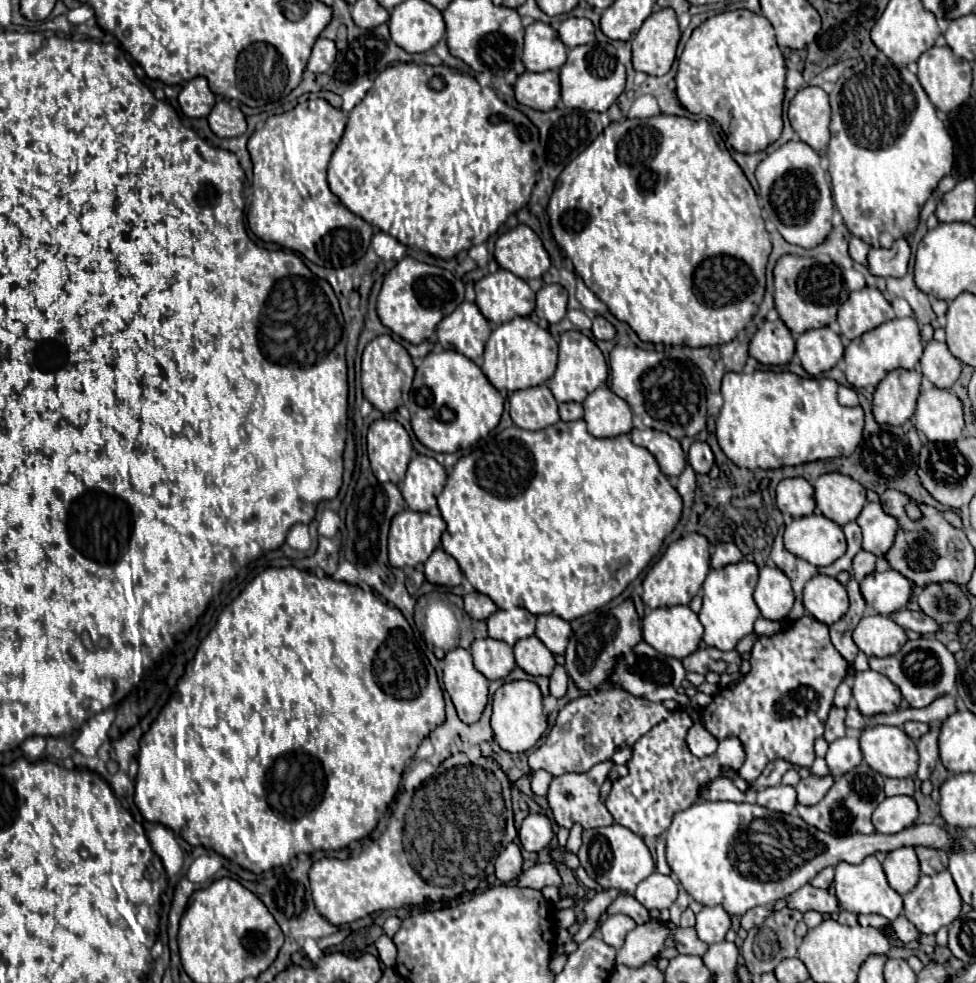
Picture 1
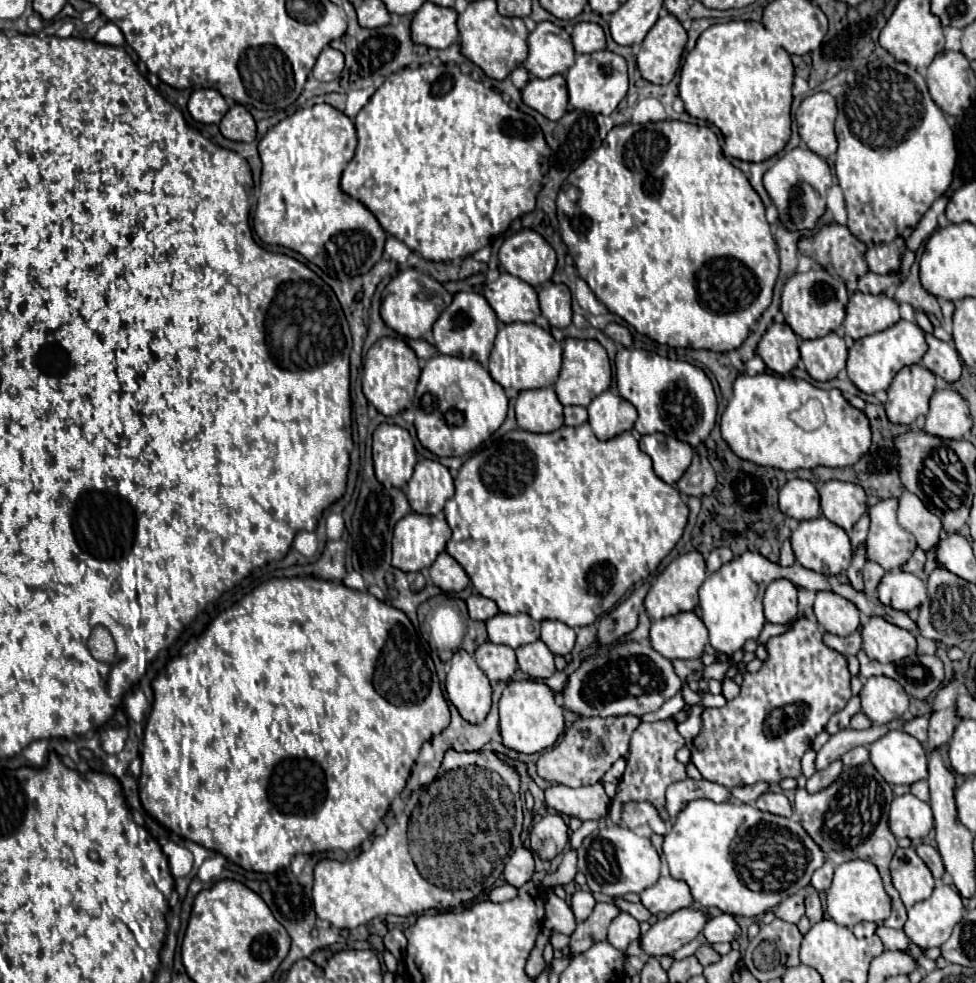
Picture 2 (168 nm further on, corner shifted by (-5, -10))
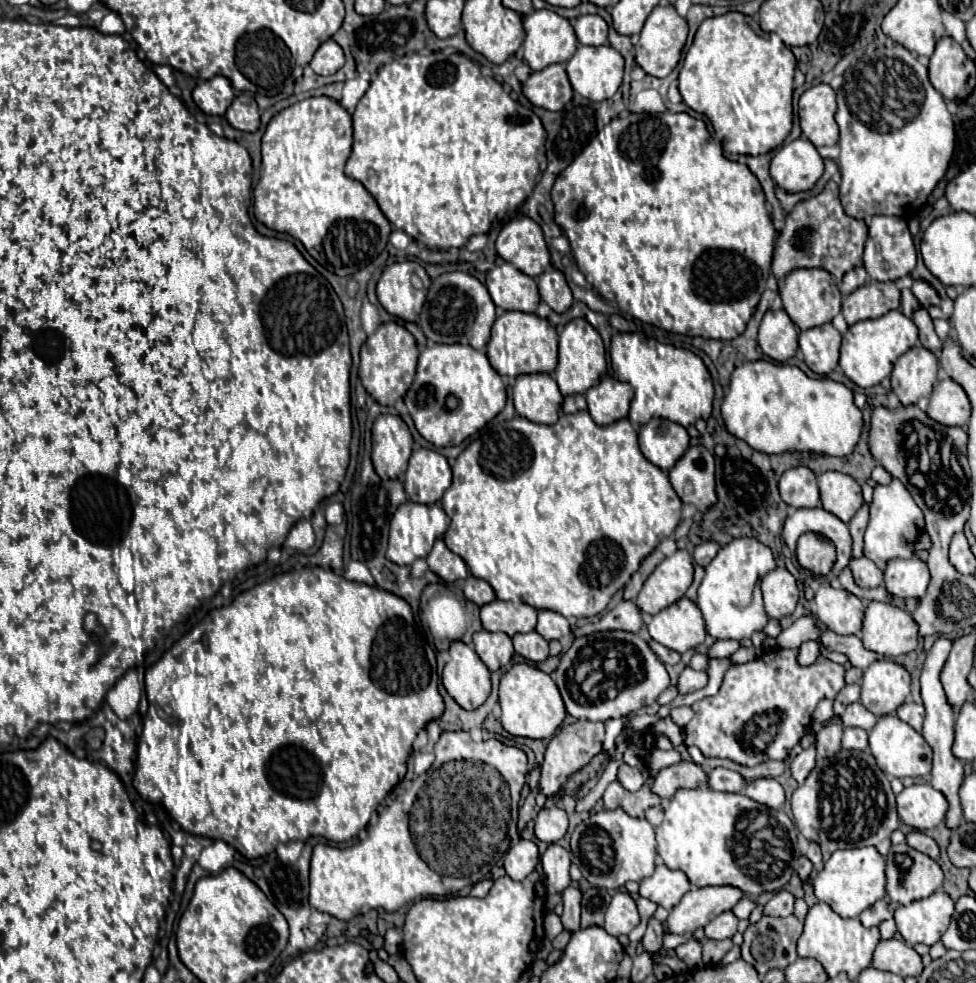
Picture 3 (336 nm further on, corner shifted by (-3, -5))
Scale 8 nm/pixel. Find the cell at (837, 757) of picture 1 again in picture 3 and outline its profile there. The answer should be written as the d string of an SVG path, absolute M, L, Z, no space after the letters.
M845 728L843 748L847 750L867 750L867 732L861 728Z

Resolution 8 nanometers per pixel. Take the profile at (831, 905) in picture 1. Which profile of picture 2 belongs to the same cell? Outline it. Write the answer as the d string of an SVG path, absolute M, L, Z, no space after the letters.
M791 895L787 897L781 905L773 909L777 919L789 921L789 923L799 923L799 919L805 915L805 905L803 905L803 895Z

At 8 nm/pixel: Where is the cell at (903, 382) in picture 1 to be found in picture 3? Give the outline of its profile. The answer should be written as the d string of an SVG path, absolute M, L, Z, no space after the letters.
M923 346L907 350L893 368L891 392L897 394L903 406L917 404L919 398L927 398L937 382L937 358Z

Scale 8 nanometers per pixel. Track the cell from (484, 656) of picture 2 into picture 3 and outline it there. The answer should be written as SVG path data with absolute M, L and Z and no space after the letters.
M481 630L473 636L473 646L479 658L485 662L485 666L495 672L503 666L507 666L515 654L511 638L503 632L487 632Z

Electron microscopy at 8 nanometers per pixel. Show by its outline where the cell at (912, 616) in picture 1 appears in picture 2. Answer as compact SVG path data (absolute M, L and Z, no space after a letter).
M745 551L739 557L733 557L729 563L721 565L715 573L711 573L701 589L699 589L699 607L701 607L701 619L705 623L705 627L709 629L709 641L713 645L713 649L733 655L735 651L739 651L745 641L749 639L757 639L763 625L765 625L765 617L763 617L763 593L767 589L767 585L775 579L789 579L791 583L795 583L797 587L805 587L805 589L813 589L813 591L833 591L849 601L853 601L857 605L857 609L871 617L871 615L879 615L885 617L889 623L903 627L907 631L917 631L915 621L911 621L907 617L907 613L897 611L889 605L883 605L877 597L867 595L863 591L853 589L851 585L843 585L837 581L837 577L821 577L819 573L813 573L809 569L803 569L801 565L791 565L791 567L781 567L777 563L771 563L767 557L763 557L761 553L753 553L753 551Z

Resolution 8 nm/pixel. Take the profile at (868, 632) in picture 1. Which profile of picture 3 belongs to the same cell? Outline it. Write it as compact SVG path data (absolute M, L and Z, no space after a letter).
M869 602L863 620L863 646L887 658L897 658L917 648L917 624L907 610Z

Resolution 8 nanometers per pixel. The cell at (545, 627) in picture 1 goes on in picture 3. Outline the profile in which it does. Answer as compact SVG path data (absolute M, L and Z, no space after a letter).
M539 610L539 620L537 620L537 628L535 628L547 642L551 640L559 640L563 636L563 632L569 630L569 620L557 612L551 610Z

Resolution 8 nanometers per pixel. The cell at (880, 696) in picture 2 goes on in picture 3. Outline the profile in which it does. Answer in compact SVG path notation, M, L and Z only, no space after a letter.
M877 660L863 674L861 704L875 716L885 716L897 710L909 692L909 672L891 660Z

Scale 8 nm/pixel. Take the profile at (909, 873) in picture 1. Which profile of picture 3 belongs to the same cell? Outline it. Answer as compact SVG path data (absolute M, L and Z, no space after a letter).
M909 844L893 846L887 854L887 894L899 904L911 904L937 892L943 872L935 860L917 852Z

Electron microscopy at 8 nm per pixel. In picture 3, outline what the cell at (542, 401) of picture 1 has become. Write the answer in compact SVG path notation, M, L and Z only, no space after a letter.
M549 374L517 376L513 386L513 402L519 416L537 424L555 424L561 414L563 394Z

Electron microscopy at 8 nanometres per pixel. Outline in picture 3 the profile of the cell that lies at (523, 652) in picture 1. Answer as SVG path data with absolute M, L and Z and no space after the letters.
M537 632L515 634L513 646L517 654L521 654L525 660L531 660L531 662L543 662L549 656L549 644Z

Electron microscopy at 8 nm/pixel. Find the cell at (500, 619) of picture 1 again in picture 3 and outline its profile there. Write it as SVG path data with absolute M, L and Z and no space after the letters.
M495 600L481 608L481 622L489 632L505 632L507 636L515 636L535 630L537 610L527 604Z

